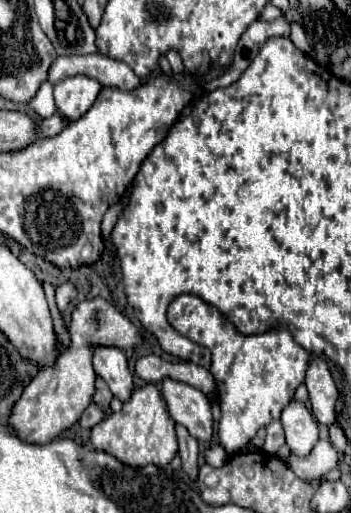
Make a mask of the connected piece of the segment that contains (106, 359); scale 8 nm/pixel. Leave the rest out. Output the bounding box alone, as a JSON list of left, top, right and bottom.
[93,347,133,401]

